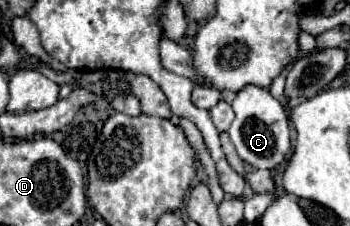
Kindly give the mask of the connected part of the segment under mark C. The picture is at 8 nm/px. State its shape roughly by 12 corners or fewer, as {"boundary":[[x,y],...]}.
{"boundary":[[245,85],[229,137],[253,169],[277,167],[291,149],[283,105]]}

